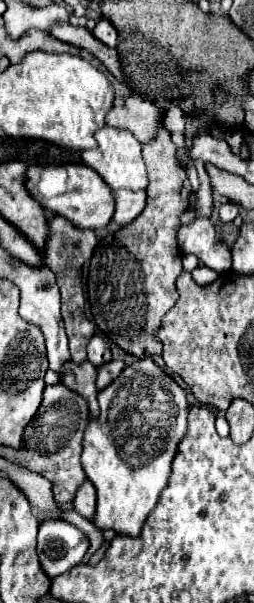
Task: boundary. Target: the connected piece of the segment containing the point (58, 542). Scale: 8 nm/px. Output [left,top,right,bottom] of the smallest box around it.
[36,519,88,579]

